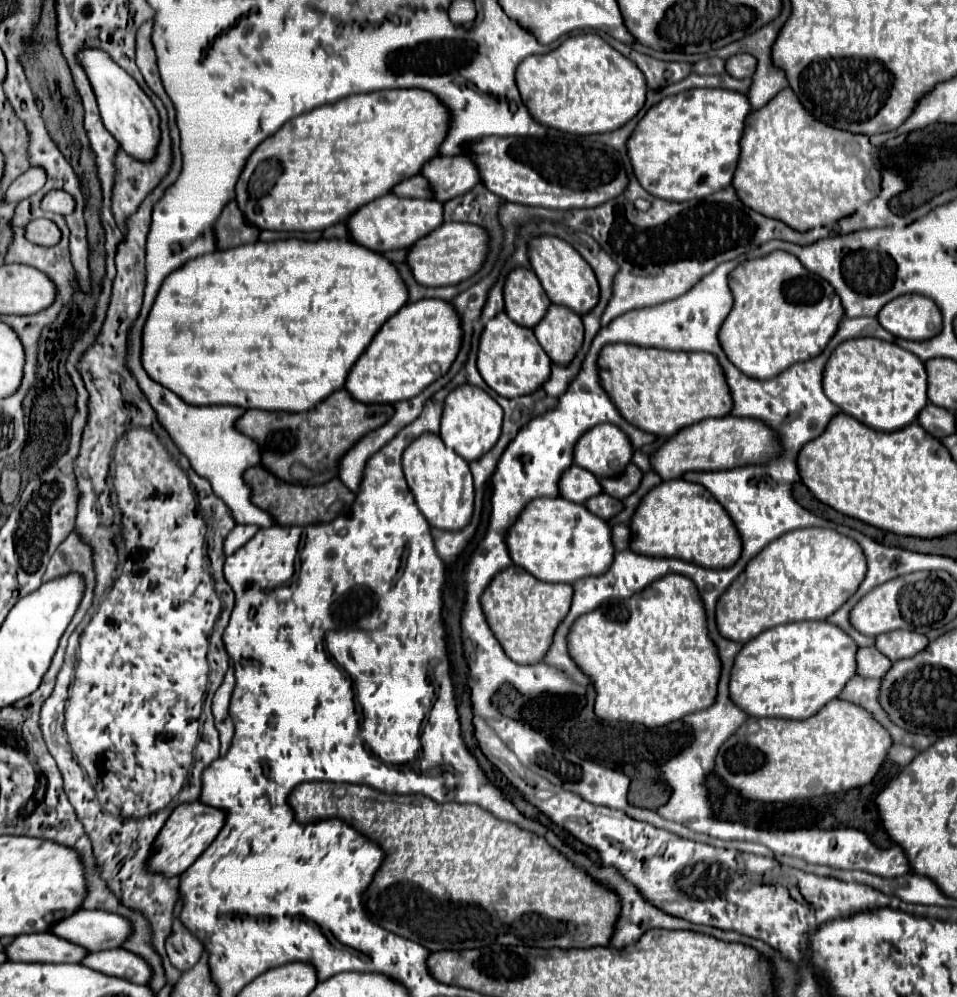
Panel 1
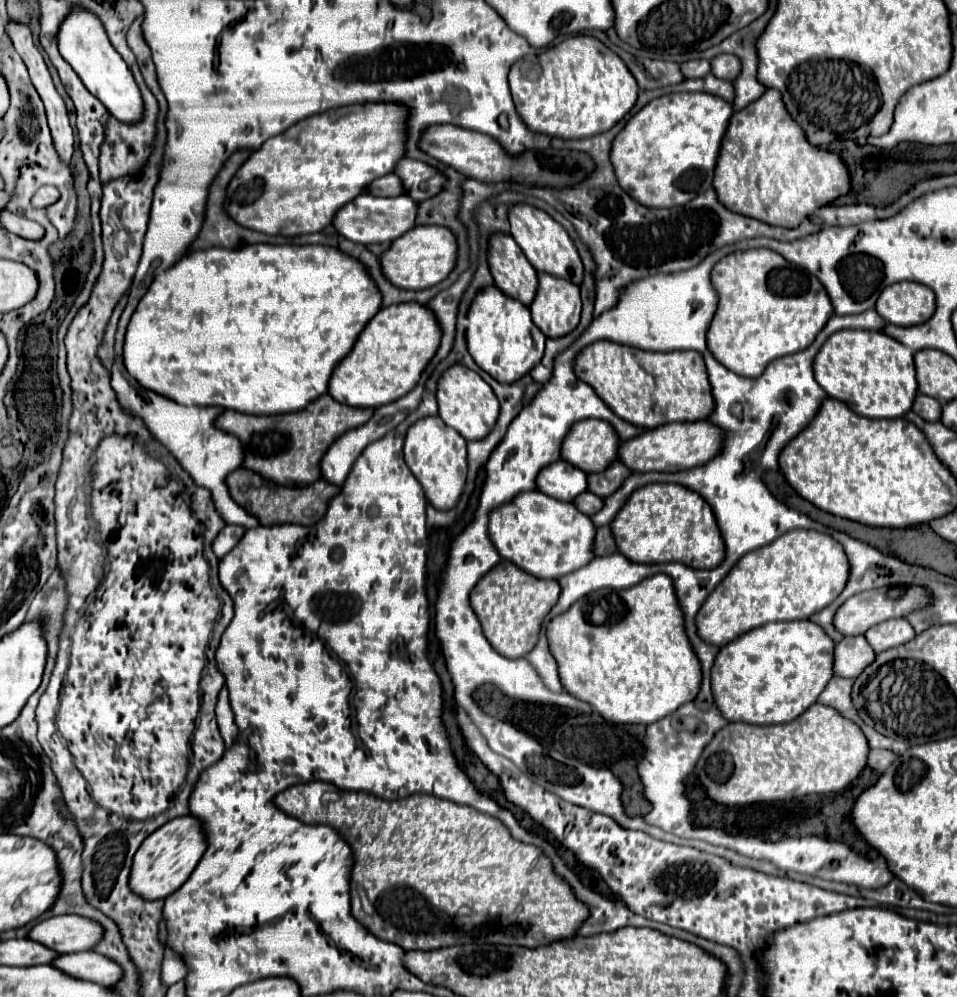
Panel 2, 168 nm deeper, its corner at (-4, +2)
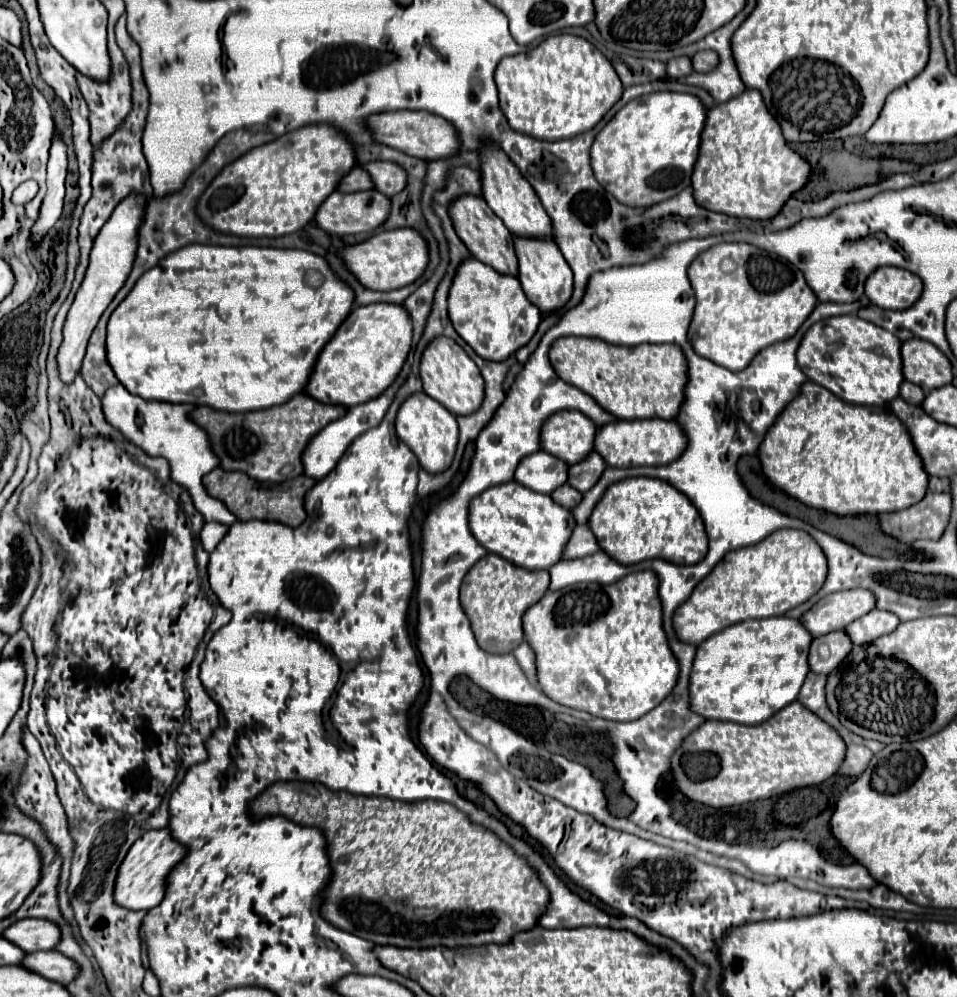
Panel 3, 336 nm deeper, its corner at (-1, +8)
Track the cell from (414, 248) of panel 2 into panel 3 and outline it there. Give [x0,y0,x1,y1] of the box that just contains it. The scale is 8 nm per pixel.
[340,227,430,291]

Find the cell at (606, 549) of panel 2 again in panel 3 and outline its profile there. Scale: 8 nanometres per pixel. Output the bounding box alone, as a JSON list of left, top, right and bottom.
[564,525,600,559]

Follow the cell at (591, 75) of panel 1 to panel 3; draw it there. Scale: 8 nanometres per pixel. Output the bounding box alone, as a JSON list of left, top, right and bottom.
[496,35,624,141]

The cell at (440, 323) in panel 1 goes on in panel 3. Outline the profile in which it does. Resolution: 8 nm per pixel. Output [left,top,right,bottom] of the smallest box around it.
[306,303,412,407]

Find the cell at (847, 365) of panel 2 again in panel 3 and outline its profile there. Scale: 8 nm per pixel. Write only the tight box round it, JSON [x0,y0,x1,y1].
[796,315,902,407]

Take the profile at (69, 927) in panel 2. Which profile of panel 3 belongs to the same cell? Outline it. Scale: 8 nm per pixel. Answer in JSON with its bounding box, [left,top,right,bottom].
[4,919,60,953]

